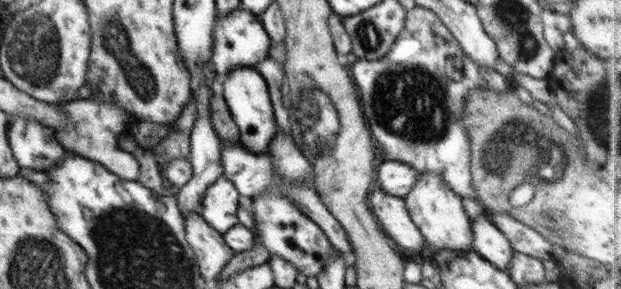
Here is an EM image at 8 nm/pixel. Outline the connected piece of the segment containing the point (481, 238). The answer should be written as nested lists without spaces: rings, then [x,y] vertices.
[[[488,215],[472,220],[472,250],[498,269],[507,270],[514,250],[507,237],[492,224]]]

